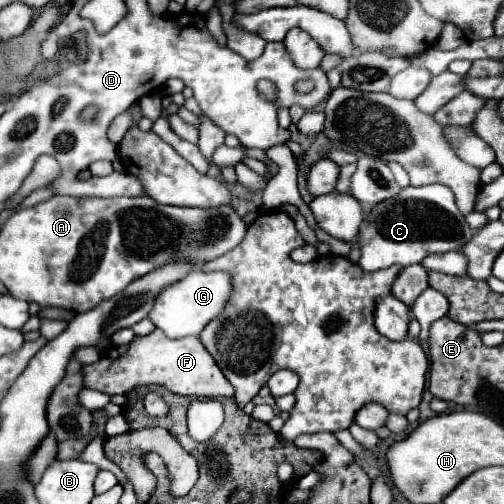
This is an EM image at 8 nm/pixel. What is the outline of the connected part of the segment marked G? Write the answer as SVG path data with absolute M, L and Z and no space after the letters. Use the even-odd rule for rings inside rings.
M200 269L190 271L180 281L168 285L156 295L154 309L148 313L148 319L162 329L170 339L180 339L188 335L198 335L210 319L222 313L228 297L230 297L230 275L216 271L216 273L202 273Z

